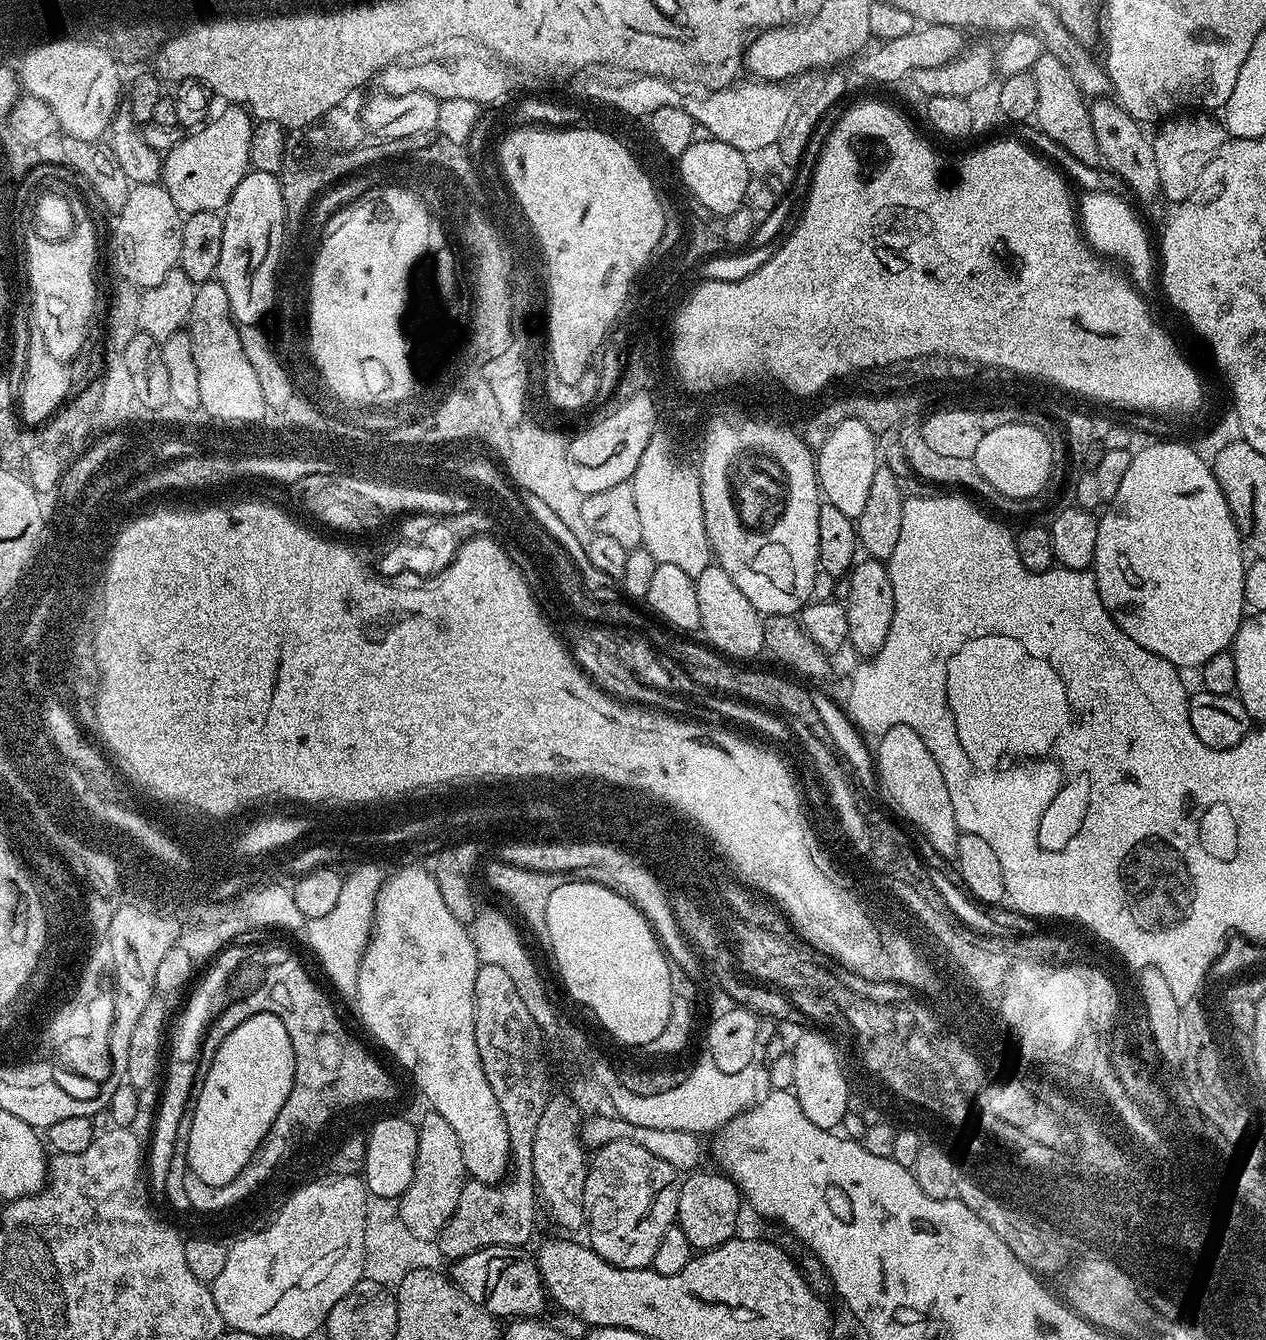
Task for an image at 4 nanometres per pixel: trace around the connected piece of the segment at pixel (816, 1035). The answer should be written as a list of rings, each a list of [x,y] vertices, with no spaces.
[[[804,1032],[791,1045],[790,1055],[794,1058],[794,1082],[791,1091],[796,1093],[802,1114],[814,1122],[814,1126],[836,1130],[843,1125],[847,1110],[849,1076],[843,1070],[841,1053],[820,1032]]]

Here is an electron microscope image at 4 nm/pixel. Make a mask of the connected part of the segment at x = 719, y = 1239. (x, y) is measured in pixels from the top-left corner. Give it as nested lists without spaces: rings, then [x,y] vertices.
[[[697,1170],[685,1175],[680,1182],[676,1224],[686,1234],[693,1250],[717,1248],[737,1235],[736,1223],[740,1220],[742,1193],[729,1176],[719,1170]]]

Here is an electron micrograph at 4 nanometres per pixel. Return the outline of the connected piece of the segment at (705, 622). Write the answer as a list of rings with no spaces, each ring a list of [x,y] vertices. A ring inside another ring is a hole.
[[[713,562],[702,570],[702,574],[695,576],[696,589],[698,590],[698,612],[700,614],[699,631],[720,652],[733,656],[736,660],[748,660],[751,656],[763,653],[764,649],[764,622],[762,613],[750,601],[746,594],[738,590],[738,585],[726,570]]]

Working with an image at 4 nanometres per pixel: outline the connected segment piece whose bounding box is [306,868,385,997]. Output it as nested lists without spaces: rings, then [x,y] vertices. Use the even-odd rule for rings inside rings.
[[[364,868],[364,872],[356,872],[348,884],[344,884],[344,896],[334,902],[334,906],[326,914],[322,914],[322,928],[314,938],[306,938],[306,944],[312,949],[318,963],[324,967],[328,980],[341,992],[351,997],[358,986],[358,966],[364,957],[364,947],[372,935],[372,922],[376,914],[376,895],[384,884],[384,879],[376,876],[372,868]]]

